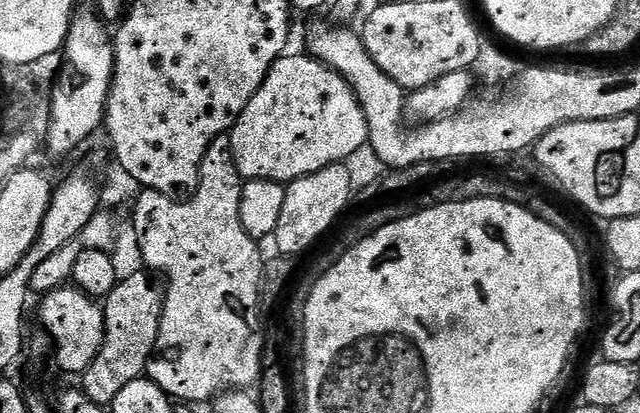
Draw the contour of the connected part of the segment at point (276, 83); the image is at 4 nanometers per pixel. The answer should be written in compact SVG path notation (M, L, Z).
M287 53L270 66L264 85L248 101L244 113L228 132L230 152L243 180L271 179L289 184L294 179L308 177L333 163L346 163L361 147L367 146L370 134L360 101L349 81L337 71L309 54Z

